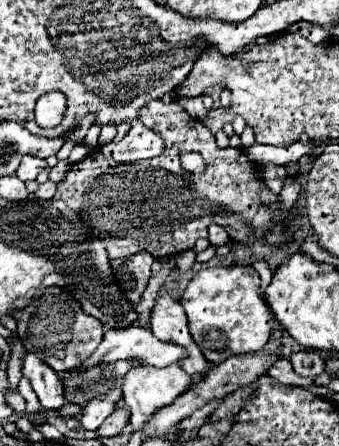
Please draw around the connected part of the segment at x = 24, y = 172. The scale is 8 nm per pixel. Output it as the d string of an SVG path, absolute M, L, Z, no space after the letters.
M24 156L18 170L16 170L16 176L22 180L22 182L28 182L28 180L36 180L36 176L46 168L46 160L42 158L34 158L34 156Z

